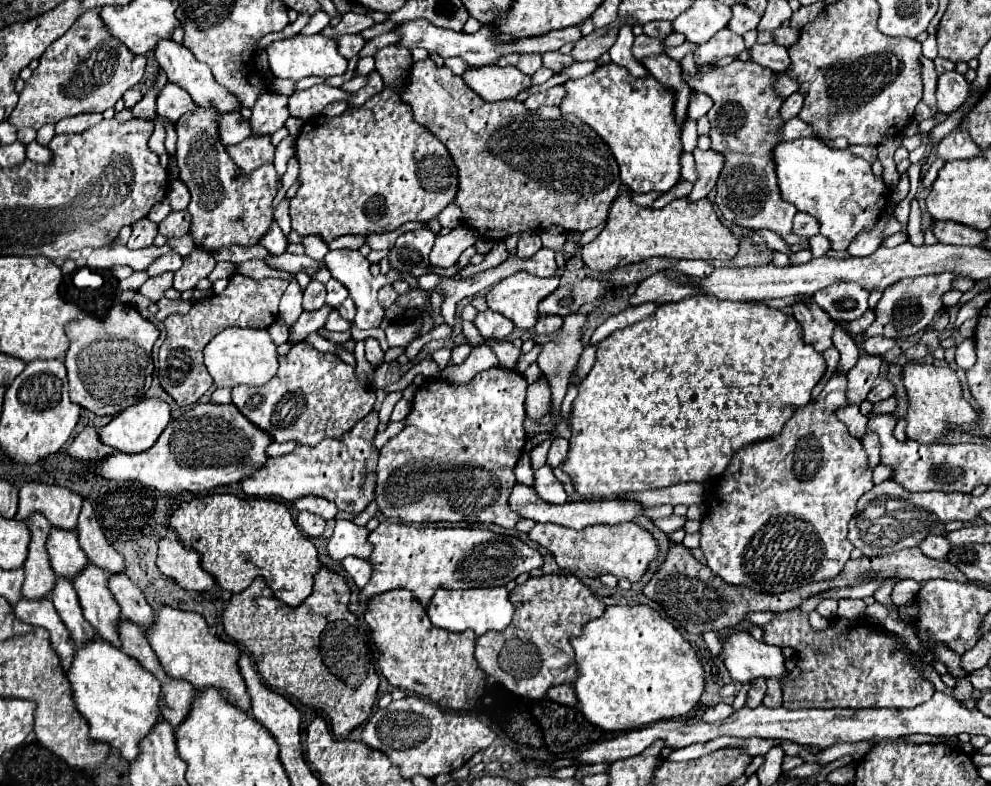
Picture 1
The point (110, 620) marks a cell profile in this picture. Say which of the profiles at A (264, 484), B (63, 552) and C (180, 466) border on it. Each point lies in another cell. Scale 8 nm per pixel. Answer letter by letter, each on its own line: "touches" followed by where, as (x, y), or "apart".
A: apart
B: touches (81, 573)
C: apart

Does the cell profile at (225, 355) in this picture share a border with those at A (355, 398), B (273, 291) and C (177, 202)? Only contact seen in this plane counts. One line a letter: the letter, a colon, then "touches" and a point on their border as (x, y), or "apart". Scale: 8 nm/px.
A: touches (266, 382)
B: touches (214, 336)
C: apart

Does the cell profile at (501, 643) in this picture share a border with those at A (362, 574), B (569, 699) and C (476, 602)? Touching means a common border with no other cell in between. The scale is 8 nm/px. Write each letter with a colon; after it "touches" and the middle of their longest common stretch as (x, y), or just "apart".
A: apart
B: touches (557, 685)
C: touches (508, 624)

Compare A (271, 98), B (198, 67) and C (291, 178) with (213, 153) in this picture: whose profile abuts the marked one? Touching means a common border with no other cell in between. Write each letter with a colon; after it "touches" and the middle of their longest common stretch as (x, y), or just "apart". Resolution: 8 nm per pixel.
A: apart
B: touches (210, 108)
C: touches (273, 199)

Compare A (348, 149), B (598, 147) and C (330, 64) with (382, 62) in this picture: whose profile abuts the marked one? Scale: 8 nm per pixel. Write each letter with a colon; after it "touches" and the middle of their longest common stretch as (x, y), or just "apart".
A: touches (392, 89)
B: touches (407, 77)
C: apart

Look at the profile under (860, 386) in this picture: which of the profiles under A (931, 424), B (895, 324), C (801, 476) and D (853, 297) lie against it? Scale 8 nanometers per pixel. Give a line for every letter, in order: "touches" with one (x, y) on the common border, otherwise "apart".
A: apart
B: apart
C: touches (846, 388)
D: apart

